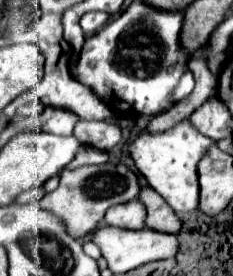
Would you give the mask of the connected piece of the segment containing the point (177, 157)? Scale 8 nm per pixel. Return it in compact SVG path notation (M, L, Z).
M184 119L162 133L150 133L148 129L142 129L138 137L130 143L128 151L134 159L136 169L146 177L148 185L154 191L158 191L176 213L184 213L184 211L192 211L198 207L200 189L198 189L196 165L214 143L216 141L202 135L192 123Z

